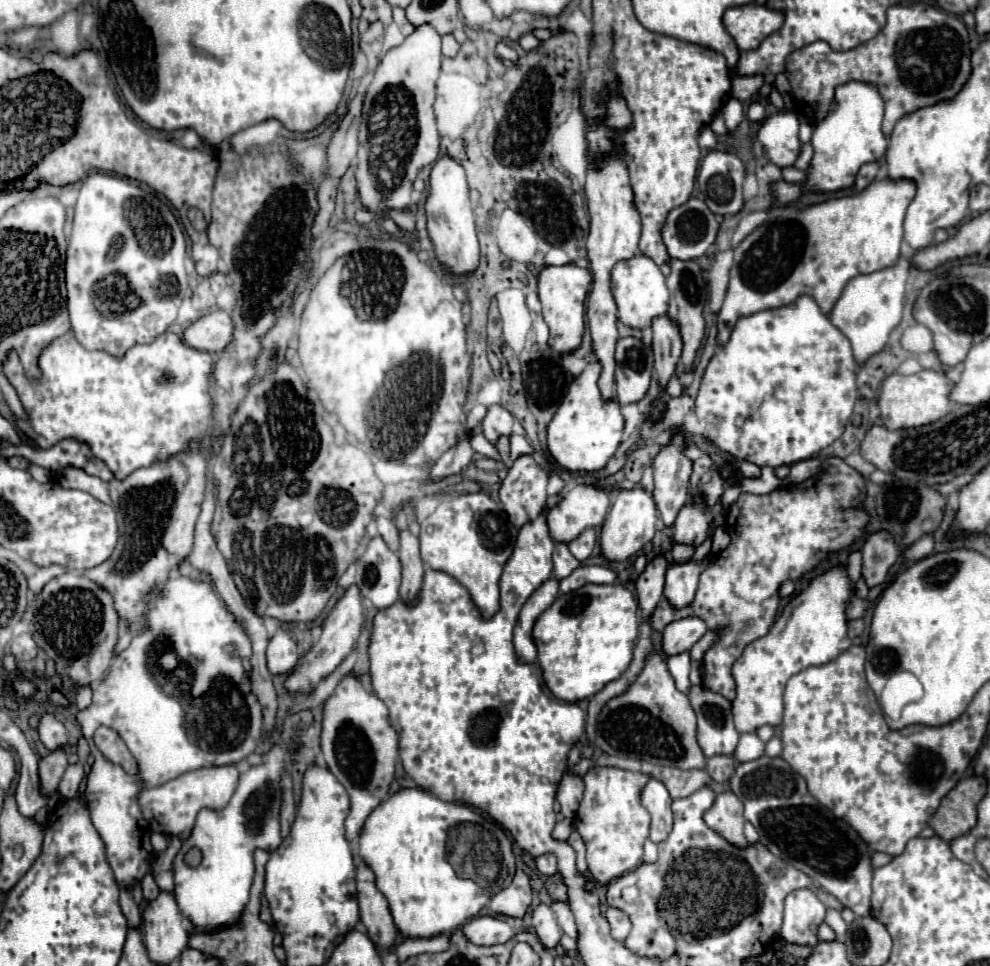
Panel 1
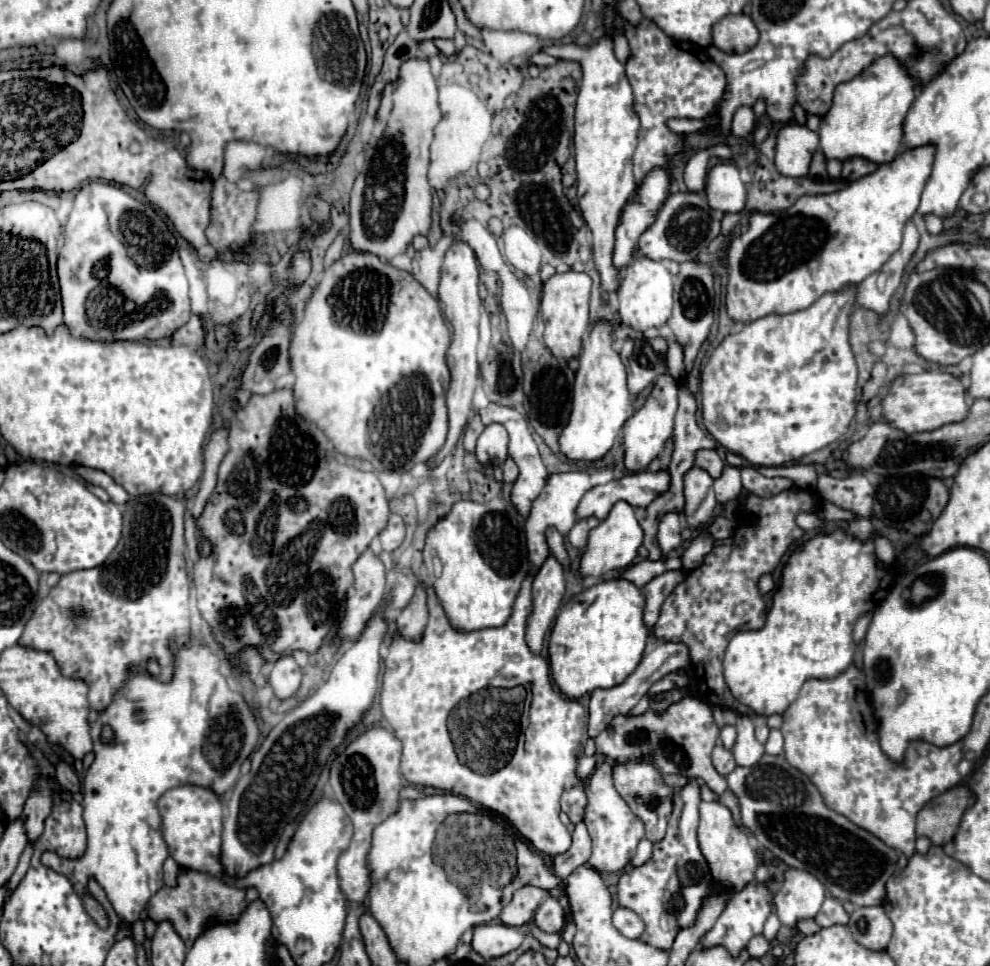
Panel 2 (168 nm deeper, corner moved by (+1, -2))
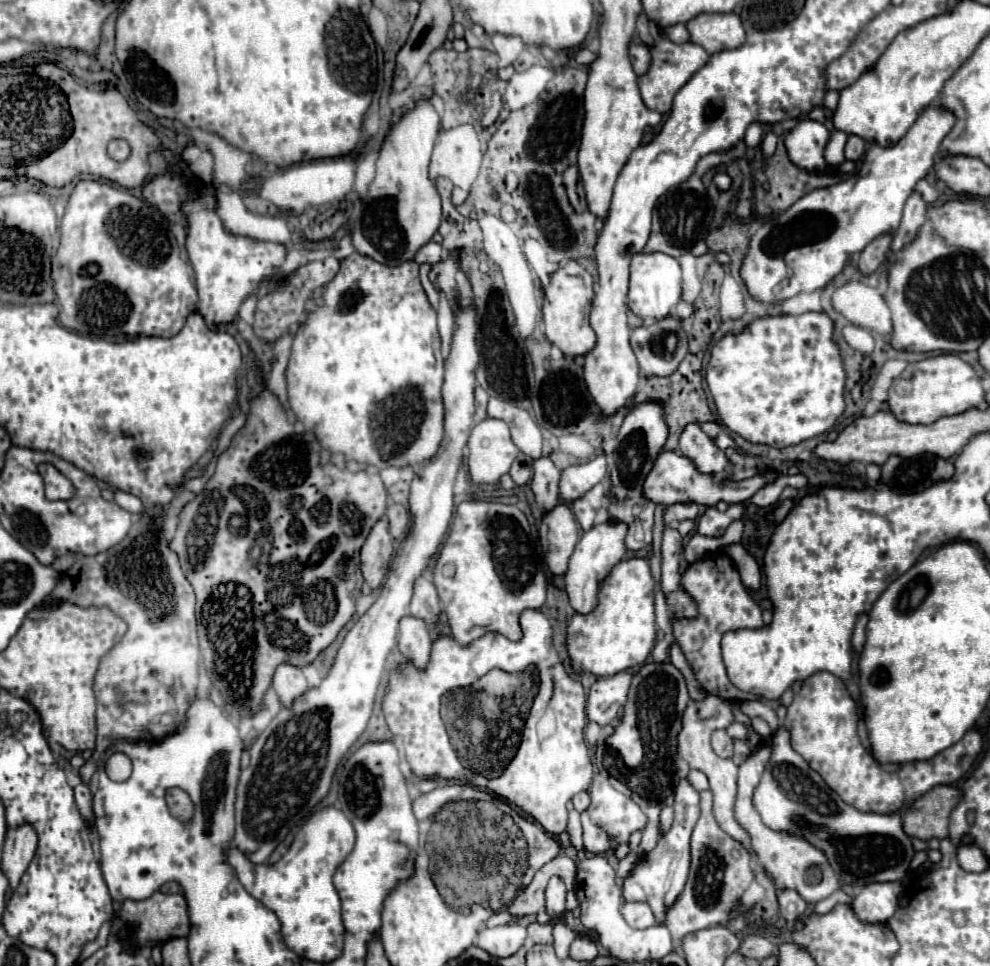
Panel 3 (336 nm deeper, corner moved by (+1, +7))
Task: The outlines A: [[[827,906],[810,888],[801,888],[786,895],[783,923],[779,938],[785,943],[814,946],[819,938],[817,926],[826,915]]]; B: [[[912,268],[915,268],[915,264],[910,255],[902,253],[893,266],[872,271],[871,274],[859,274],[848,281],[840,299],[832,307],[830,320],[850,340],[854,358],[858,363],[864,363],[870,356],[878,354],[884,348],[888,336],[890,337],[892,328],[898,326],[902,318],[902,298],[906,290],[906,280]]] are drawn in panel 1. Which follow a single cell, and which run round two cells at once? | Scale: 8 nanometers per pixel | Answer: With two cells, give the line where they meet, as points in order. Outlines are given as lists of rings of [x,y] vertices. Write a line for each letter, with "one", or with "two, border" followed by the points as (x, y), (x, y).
A: one
B: one

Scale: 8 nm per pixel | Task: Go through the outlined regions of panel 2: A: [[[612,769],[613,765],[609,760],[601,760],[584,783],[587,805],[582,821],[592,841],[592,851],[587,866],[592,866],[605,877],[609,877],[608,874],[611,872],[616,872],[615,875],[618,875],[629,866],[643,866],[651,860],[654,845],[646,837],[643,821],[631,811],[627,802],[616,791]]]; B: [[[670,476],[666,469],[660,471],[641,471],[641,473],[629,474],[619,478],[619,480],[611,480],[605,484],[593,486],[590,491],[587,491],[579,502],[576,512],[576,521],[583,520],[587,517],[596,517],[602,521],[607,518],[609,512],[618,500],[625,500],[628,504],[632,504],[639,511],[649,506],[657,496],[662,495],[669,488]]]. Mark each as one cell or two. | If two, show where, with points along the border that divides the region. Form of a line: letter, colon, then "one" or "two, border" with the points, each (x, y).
A: two, border (645, 837), (638, 842), (636, 850), (629, 860), (630, 865)
B: one

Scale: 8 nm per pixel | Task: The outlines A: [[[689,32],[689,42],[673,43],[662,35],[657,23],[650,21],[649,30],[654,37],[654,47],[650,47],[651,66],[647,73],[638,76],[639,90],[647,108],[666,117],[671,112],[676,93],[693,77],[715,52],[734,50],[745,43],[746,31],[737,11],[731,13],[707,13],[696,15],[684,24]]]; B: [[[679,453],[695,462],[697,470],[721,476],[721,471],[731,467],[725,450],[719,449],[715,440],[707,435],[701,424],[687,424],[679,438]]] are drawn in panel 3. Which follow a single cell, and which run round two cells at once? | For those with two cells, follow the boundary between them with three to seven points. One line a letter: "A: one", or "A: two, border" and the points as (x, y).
A: two, border (689, 42), (698, 43), (710, 55)
B: one

